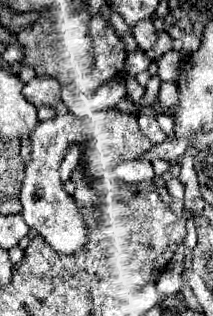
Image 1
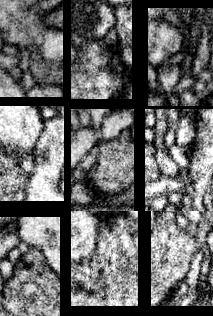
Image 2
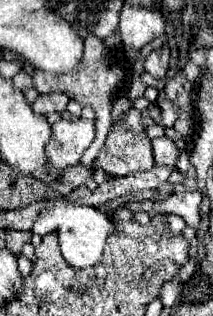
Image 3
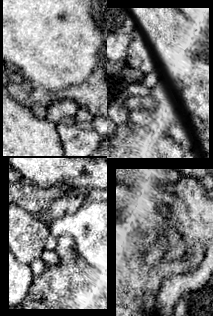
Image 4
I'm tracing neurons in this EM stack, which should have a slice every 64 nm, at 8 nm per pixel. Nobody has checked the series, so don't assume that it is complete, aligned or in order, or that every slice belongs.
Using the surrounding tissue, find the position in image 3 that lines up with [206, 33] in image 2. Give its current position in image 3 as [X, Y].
[190, 11]

